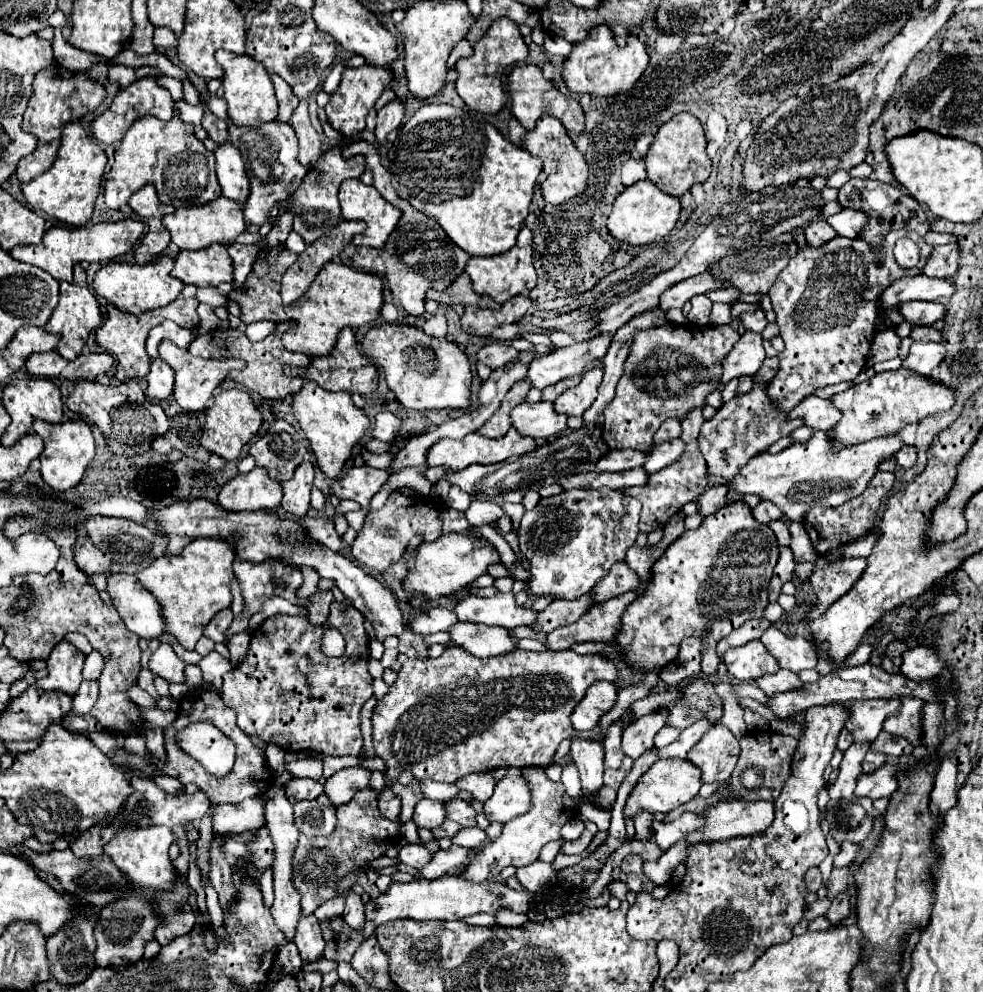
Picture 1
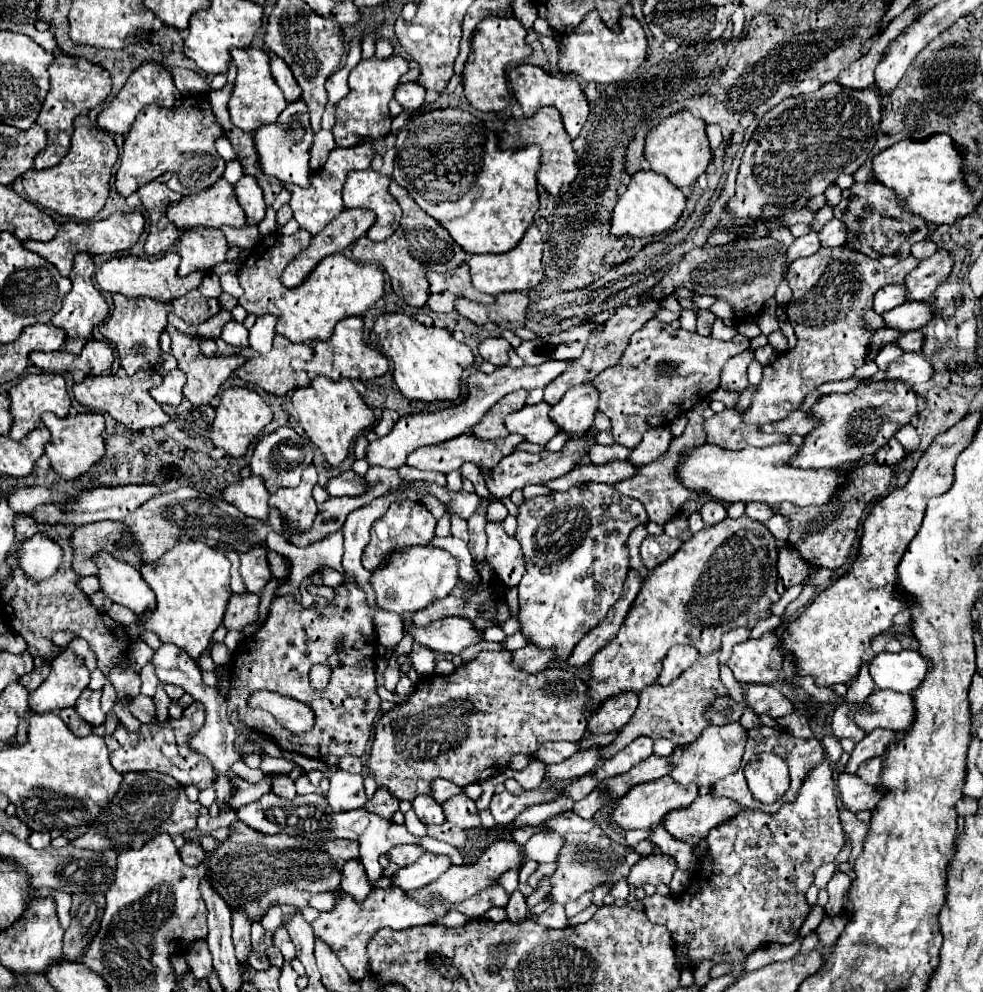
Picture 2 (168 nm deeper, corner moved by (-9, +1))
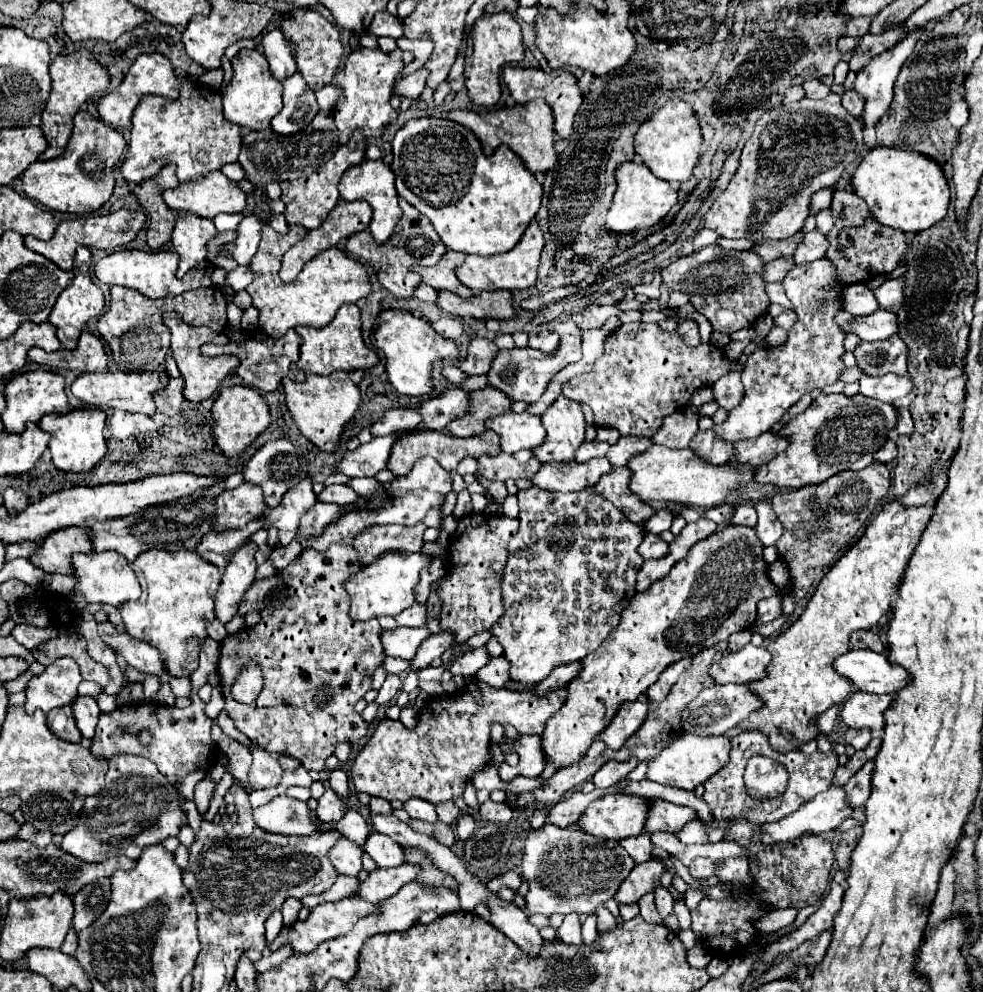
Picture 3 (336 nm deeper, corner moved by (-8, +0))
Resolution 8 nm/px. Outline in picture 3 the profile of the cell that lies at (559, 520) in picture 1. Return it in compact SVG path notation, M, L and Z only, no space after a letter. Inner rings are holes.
M531 487L517 493L519 531L509 541L509 561L503 577L505 615L491 633L503 645L503 655L511 663L511 679L523 685L543 681L555 665L583 659L597 651L603 639L619 625L621 611L635 595L635 573L643 565L637 553L643 541L643 527L631 525L611 501L591 491L549 493Z

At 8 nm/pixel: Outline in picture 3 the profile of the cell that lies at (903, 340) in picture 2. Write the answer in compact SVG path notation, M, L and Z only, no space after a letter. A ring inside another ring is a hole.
M889 337L885 341L861 341L861 345L853 351L857 357L857 365L867 375L885 375L885 373L907 373L907 353L909 347L901 337Z

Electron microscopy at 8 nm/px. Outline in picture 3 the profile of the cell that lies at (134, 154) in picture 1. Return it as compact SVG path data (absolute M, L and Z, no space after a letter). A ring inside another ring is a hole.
M189 79L181 83L181 95L175 101L157 95L147 95L139 101L133 113L131 139L121 165L121 177L133 187L139 181L155 177L167 163L175 163L179 183L199 181L211 171L237 161L239 149L241 129L223 117L219 91Z

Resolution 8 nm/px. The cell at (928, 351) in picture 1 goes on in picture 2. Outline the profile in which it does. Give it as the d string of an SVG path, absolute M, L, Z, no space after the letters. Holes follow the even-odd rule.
M908 352L890 362L886 370L886 380L902 380L908 386L928 382L932 378L932 366L920 352Z

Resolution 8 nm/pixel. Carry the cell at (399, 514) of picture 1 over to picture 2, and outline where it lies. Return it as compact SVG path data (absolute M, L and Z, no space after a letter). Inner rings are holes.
M402 500L396 502L388 508L388 512L376 520L376 524L370 530L370 542L364 548L362 556L362 566L372 572L372 568L378 568L392 552L408 546L424 546L434 538L434 528L436 528L436 518L420 504L412 500Z

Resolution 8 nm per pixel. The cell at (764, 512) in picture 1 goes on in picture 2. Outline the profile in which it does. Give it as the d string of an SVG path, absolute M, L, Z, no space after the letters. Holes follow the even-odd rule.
M748 504L744 514L746 514L748 518L756 520L756 522L766 522L766 520L774 514L774 510L772 510L768 504L766 504L766 506L762 506L762 504Z

